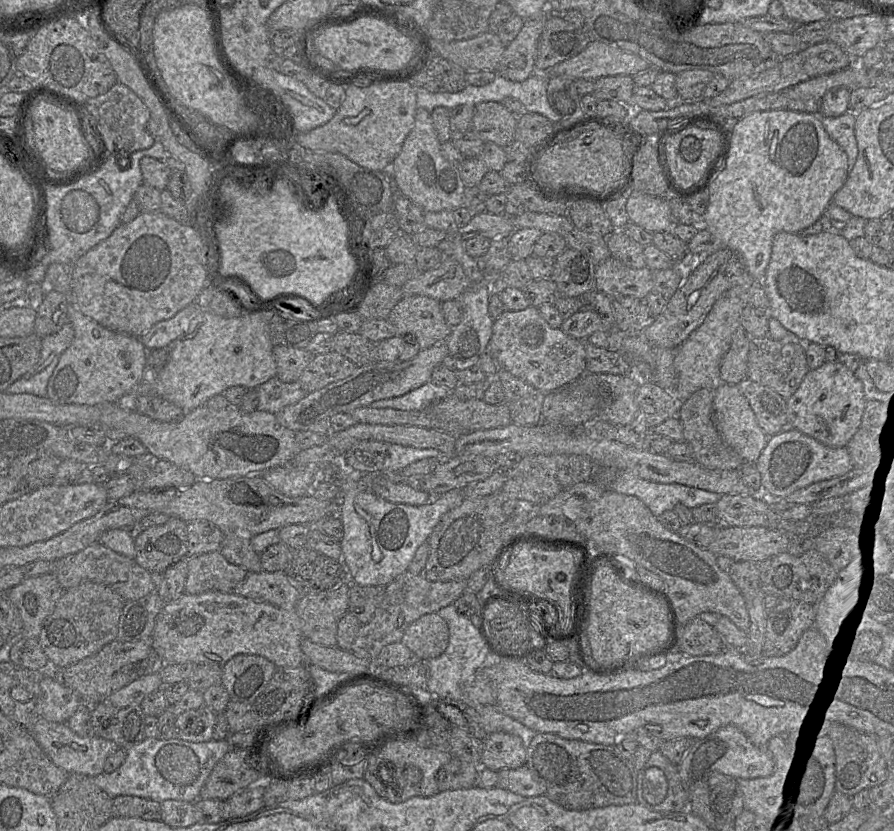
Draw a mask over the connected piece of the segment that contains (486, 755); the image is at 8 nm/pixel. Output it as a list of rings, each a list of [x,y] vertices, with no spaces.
[[[495,732],[487,736],[482,748],[480,765],[492,771],[516,769],[525,765],[526,748],[520,737]]]

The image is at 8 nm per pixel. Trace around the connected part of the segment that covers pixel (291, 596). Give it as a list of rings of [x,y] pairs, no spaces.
[[[283,571],[248,572],[245,579],[235,587],[233,592],[287,610],[294,610],[301,597]]]

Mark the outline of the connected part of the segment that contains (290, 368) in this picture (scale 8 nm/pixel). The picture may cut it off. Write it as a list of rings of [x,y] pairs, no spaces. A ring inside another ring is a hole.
[[[274,345],[272,354],[276,363],[276,377],[282,382],[297,382],[313,355],[305,349]]]

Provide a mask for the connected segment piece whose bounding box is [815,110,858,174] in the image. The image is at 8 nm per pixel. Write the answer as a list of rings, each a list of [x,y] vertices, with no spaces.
[[[848,110],[838,117],[815,114],[823,124],[828,135],[837,142],[848,156],[848,174],[858,156],[858,144],[855,136],[856,113]]]

